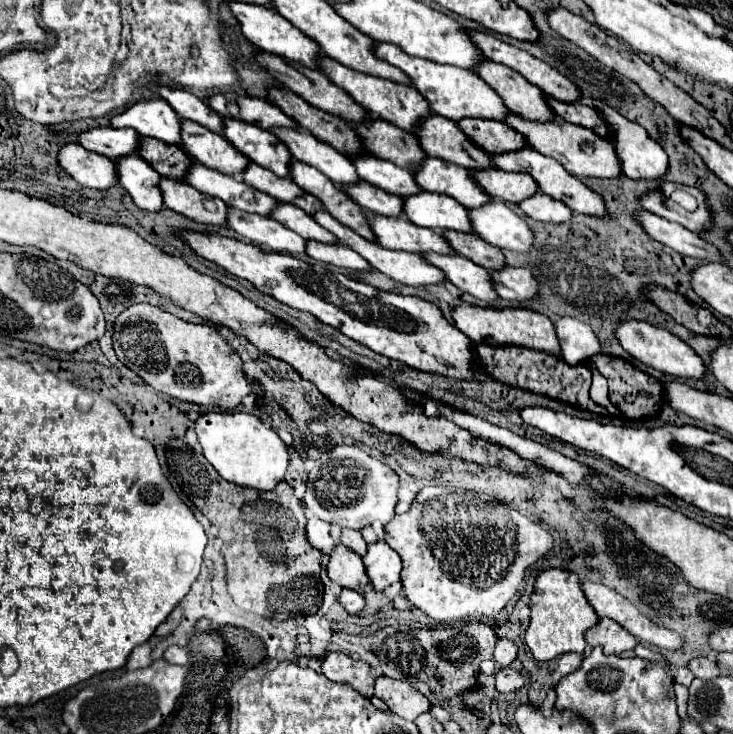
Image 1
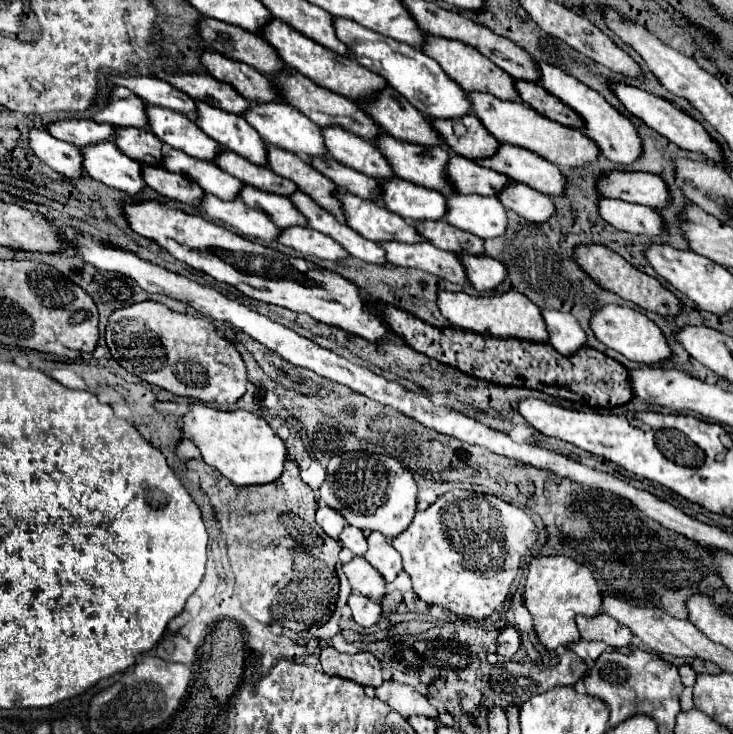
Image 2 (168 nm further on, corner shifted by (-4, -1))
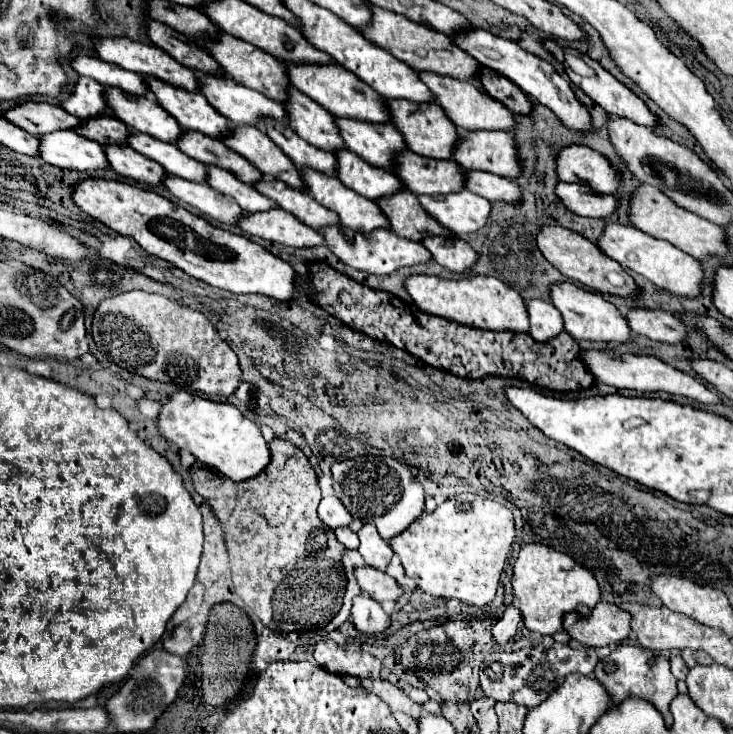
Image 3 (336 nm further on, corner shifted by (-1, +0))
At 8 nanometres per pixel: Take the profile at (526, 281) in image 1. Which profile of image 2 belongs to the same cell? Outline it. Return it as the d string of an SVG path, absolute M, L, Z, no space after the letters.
M460 252L456 256L462 260L462 266L466 268L466 280L470 280L472 288L476 288L478 292L494 290L506 278L506 268L486 254L470 256Z

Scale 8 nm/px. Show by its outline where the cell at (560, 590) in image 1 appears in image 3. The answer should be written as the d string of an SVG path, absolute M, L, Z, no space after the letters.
M529 543L521 547L515 567L513 567L511 583L513 583L513 595L521 609L525 627L541 635L561 633L563 615L567 611L575 611L577 605L595 607L601 597L599 585L595 577L591 575L591 571L581 567L569 555L555 551L551 547L539 545L539 543Z

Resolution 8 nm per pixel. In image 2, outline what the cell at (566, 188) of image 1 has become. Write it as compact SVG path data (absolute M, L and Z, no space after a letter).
M500 144L494 156L482 158L478 164L550 196L562 196L566 188L566 178L552 162L514 144Z

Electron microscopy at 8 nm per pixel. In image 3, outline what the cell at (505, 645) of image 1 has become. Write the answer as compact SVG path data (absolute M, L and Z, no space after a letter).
M515 605L507 607L503 617L493 625L493 647L495 649L501 649L503 645L515 639L519 621L521 621L521 611Z

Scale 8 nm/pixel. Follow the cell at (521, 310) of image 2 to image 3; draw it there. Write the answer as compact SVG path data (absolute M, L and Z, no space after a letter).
M415 275L407 279L407 291L421 311L455 321L459 325L489 329L489 331L529 333L529 315L525 301L515 289L507 287L499 279L491 279L491 277L441 279L441 277Z

